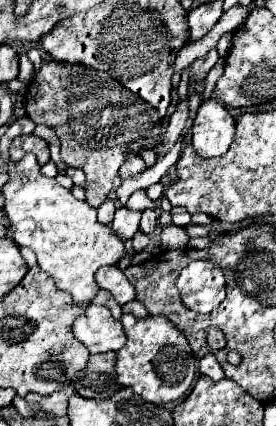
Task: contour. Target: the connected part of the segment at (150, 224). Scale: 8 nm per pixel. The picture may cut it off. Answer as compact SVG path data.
M147 208L141 212L141 224L139 224L139 230L145 232L145 234L151 234L157 226L157 218L159 218L159 210L153 210L153 208Z

